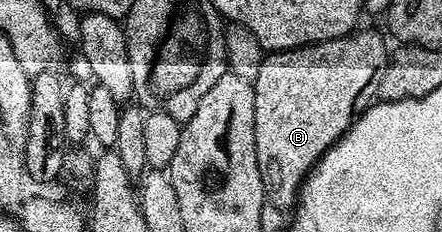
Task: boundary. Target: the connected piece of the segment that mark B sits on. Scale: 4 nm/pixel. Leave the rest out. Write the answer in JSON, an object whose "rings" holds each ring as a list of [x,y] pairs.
{"rings":[[[355,29],[342,38],[314,42],[311,46],[270,52],[262,59],[260,76],[256,76],[254,81],[256,160],[268,201],[285,212],[295,205],[302,183],[307,174],[318,165],[323,154],[354,125],[366,111],[366,107],[375,101],[388,61],[387,39],[382,39],[374,30],[362,29]]]}

